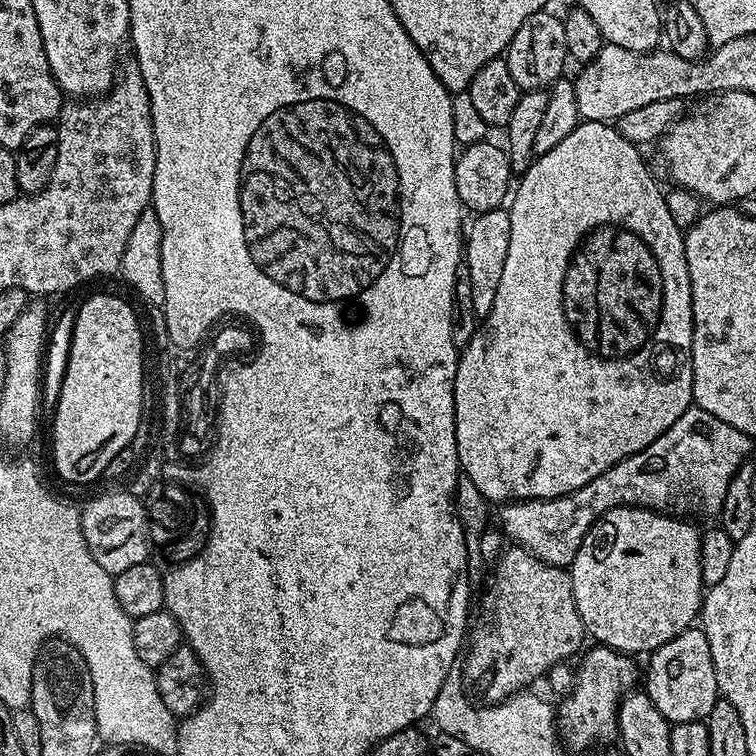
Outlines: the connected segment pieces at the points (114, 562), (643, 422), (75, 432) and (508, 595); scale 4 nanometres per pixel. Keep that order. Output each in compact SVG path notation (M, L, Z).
M126 491L104 492L96 496L88 505L83 505L80 521L82 534L86 538L86 546L90 554L94 554L94 562L102 566L115 577L122 574L122 570L130 570L130 566L138 566L149 559L150 520L144 513L145 501L139 496L132 496Z
M585 120L577 124L570 134L566 134L566 138L562 138L562 142L558 142L558 146L554 146L554 150L550 150L541 156L536 156L532 161L532 165L519 177L520 185L518 185L519 180L515 185L514 195L511 197L510 207L508 208L508 213L510 214L510 250L506 250L506 267L502 269L502 279L498 282L498 294L494 294L494 306L490 306L490 314L482 317L474 338L470 338L470 342L459 353L456 361L456 381L454 382L456 441L458 442L460 467L463 475L468 476L470 481L474 482L474 485L481 491L481 494L484 495L488 502L494 502L494 500L500 500L499 502L549 500L550 498L558 498L562 494L570 494L582 486L586 486L586 482L594 482L594 478L598 478L598 474L610 470L610 466L614 466L618 462L638 454L638 450L646 450L646 446L650 446L650 442L654 442L654 438L658 438L663 432L670 430L670 426L674 426L674 422L678 422L678 418L682 418L684 411L693 407L692 295L690 294L690 270L686 266L684 232L682 231L682 224L680 228L679 222L676 221L676 216L672 213L671 206L664 201L664 196L660 193L660 188L656 185L656 180L652 177L651 170L644 165L640 152L641 149L637 145L631 144L620 133L619 127L602 121Z
M92 296L75 313L68 365L54 409L56 417L52 420L52 460L62 479L72 484L88 484L91 480L99 481L106 464L132 442L129 436L124 436L124 428L132 426L132 412L138 412L142 340L132 340L132 320L137 313L128 309L120 296Z
M519 546L504 550L494 567L483 589L480 617L475 617L466 636L468 657L462 667L467 691L485 704L499 704L515 692L525 691L555 664L575 657L586 641L567 567L542 562Z

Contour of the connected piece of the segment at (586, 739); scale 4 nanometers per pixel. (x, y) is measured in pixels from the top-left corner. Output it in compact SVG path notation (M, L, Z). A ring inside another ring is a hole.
M603 646L590 648L579 657L581 660L576 668L572 693L561 702L560 708L558 704L558 731L561 741L569 749L588 748L611 736L613 739L617 735L616 709L620 707L620 701L625 695L637 687L636 664L631 655Z

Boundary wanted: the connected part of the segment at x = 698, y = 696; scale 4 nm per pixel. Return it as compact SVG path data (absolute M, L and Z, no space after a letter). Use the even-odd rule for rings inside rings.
M703 627L688 628L678 638L670 638L666 646L657 648L647 657L648 685L646 691L650 702L662 710L673 725L678 722L707 721L714 702L720 696L718 678L714 674L714 658L710 658L710 642Z

